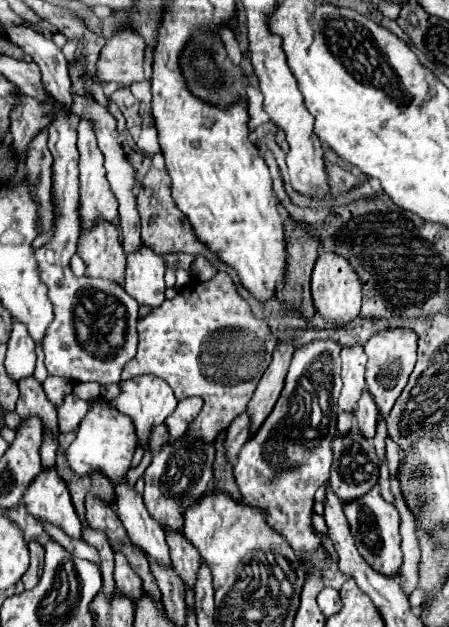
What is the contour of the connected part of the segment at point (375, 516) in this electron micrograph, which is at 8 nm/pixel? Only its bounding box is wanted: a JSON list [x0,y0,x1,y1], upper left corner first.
[344,485,402,577]

